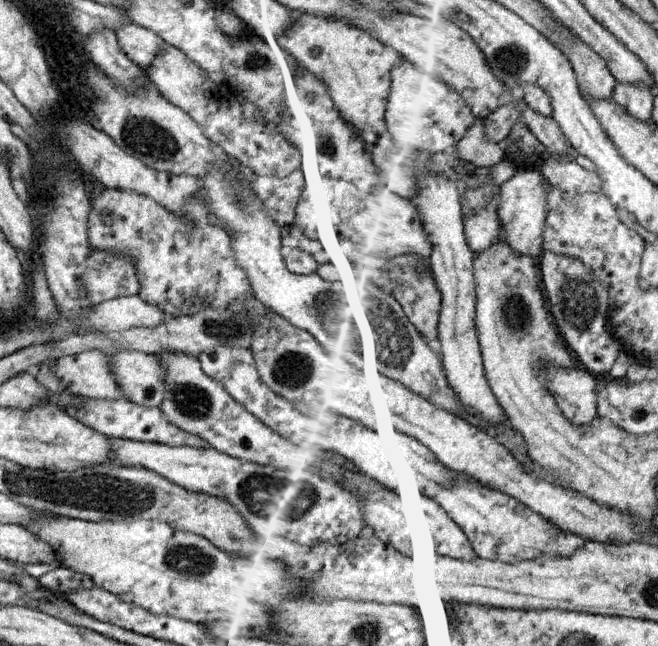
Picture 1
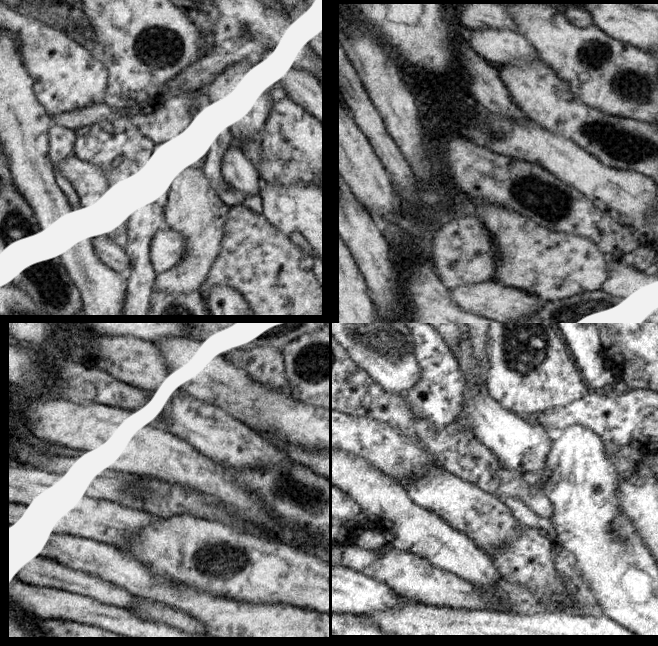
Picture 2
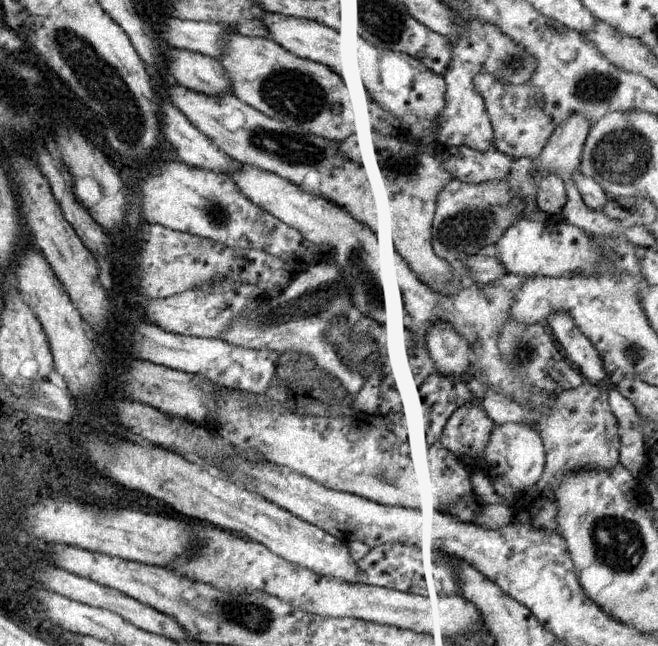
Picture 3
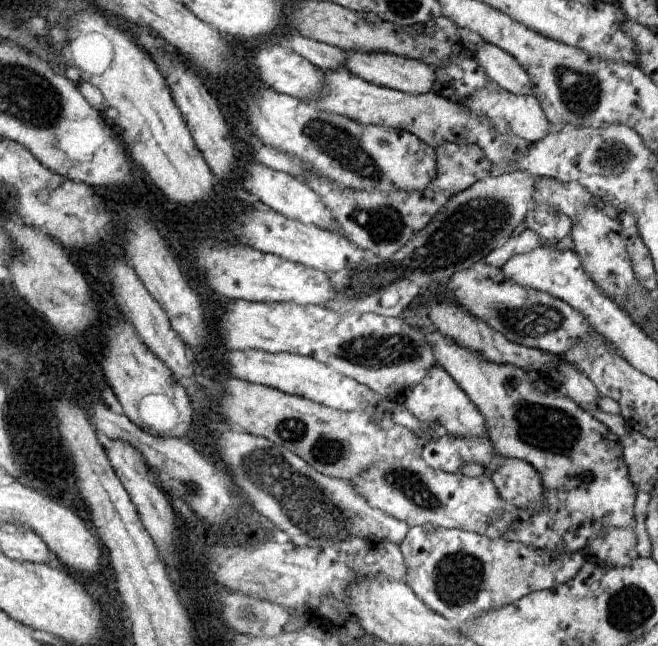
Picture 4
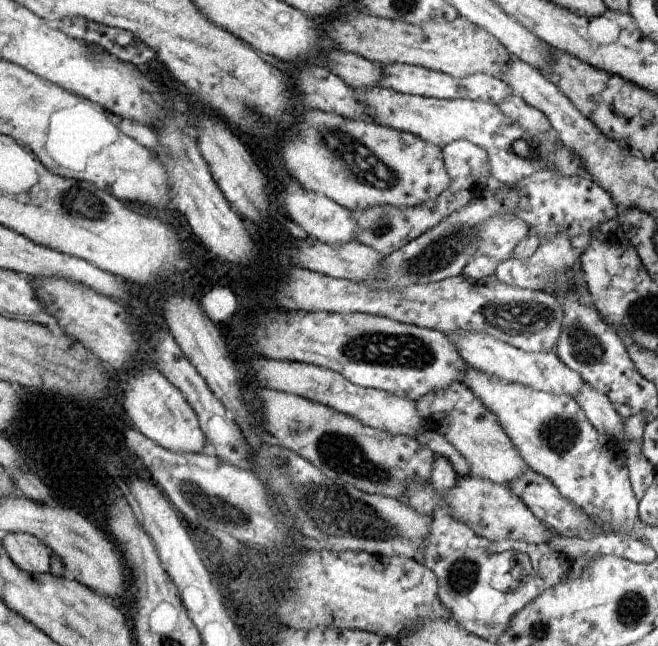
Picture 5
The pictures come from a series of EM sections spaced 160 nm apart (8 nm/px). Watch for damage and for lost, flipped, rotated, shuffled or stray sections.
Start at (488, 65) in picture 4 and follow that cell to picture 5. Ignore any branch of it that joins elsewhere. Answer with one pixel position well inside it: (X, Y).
(657, 188)

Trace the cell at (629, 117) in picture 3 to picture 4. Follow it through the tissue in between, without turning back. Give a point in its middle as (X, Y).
(612, 162)

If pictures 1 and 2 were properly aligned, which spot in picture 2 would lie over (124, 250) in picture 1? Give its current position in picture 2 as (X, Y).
(455, 233)

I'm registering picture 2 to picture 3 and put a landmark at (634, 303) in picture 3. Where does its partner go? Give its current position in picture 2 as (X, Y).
(297, 307)

